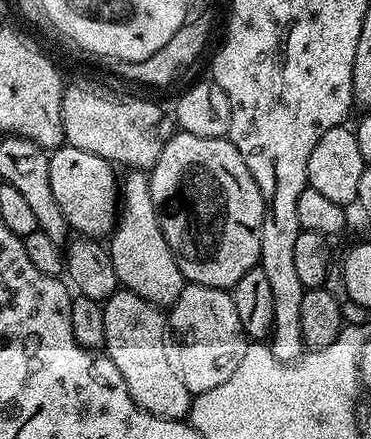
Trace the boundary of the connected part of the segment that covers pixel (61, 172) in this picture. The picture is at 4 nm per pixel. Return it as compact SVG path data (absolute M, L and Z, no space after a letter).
M65 143L59 149L51 150L48 166L54 200L68 220L69 230L82 237L107 238L116 228L118 216L118 177L116 181L117 170L113 162Z

